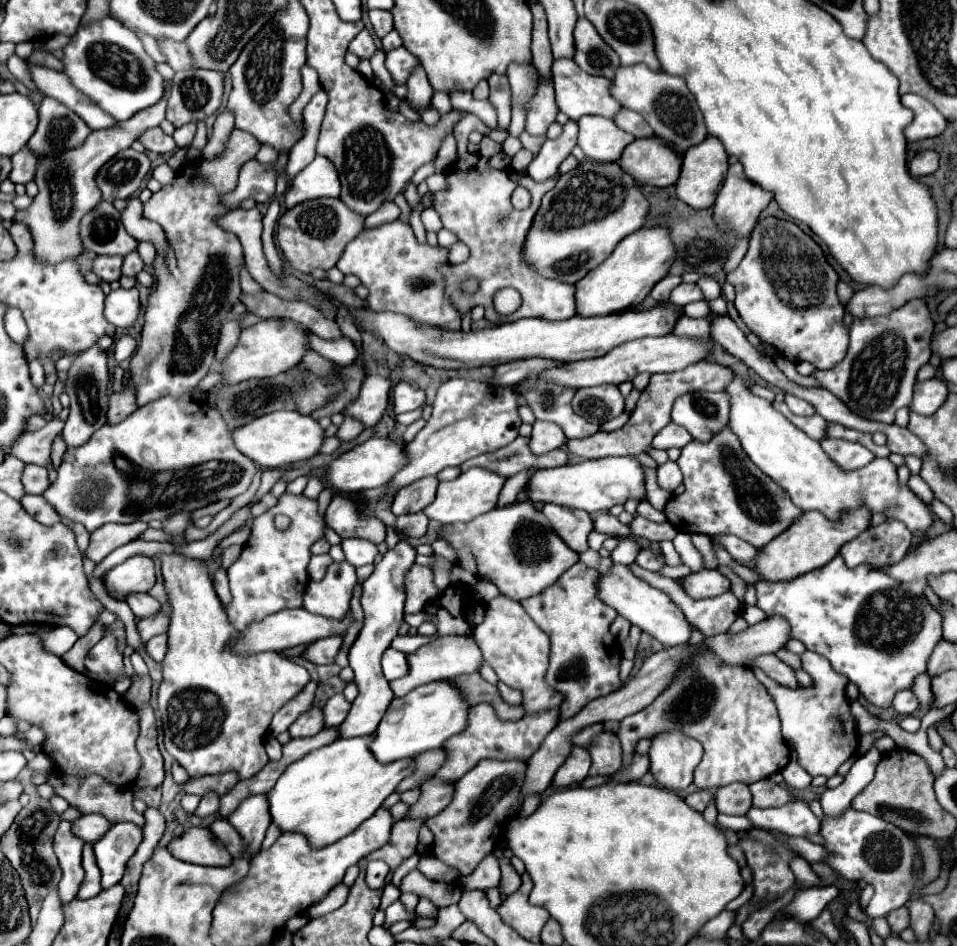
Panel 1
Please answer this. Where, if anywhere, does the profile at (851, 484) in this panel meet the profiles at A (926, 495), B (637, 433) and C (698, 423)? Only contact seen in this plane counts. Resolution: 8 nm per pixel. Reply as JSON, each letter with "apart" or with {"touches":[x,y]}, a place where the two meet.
{"A":{"touches":[917,496]},"B":{"touches":[727,383]},"C":{"touches":[728,407]}}

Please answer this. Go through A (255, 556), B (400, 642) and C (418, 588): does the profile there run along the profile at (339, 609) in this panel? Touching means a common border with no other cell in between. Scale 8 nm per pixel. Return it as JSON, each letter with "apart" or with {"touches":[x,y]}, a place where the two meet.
{"A":{"touches":[304,592]},"B":"apart","C":"apart"}

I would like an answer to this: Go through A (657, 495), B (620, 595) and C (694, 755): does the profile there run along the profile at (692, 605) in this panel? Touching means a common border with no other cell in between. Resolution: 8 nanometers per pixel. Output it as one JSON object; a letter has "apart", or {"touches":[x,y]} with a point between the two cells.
{"A":"apart","B":{"touches":[663,592]},"C":"apart"}

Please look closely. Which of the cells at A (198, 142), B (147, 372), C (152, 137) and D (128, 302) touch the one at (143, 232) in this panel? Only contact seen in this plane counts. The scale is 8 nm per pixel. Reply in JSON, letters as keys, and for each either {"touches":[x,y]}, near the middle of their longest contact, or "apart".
{"A":"apart","B":{"touches":[167,242]},"C":"apart","D":"apart"}

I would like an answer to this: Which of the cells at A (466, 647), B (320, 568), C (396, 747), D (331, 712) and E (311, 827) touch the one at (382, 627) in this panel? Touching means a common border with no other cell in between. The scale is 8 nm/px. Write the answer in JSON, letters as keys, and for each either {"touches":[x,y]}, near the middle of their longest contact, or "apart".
{"A":{"touches":[391,690]},"B":"apart","C":{"touches":[383,715]},"D":{"touches":[346,716]},"E":{"touches":[356,736]}}

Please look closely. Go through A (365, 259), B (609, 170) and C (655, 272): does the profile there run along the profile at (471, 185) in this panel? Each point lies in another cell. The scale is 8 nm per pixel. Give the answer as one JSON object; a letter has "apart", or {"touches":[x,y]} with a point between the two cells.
{"A":{"touches":[446,292]},"B":{"touches":[526,238]},"C":{"touches":[575,298]}}

